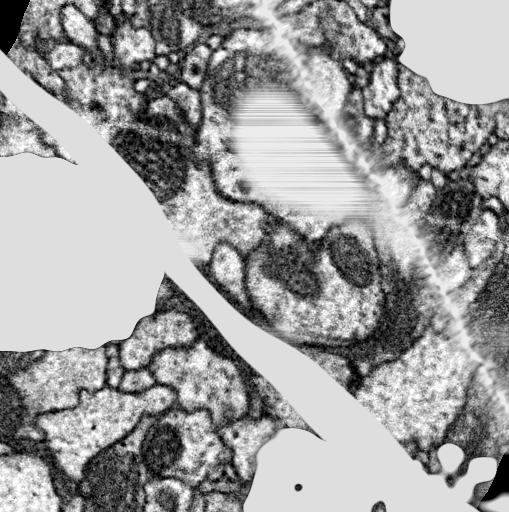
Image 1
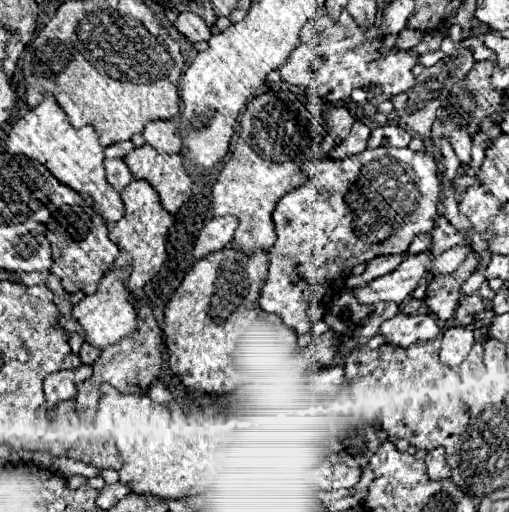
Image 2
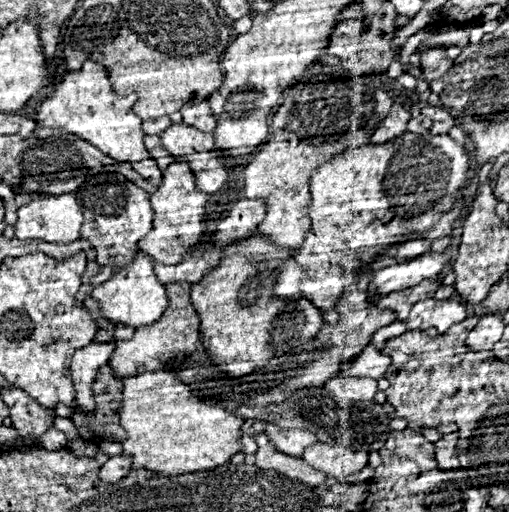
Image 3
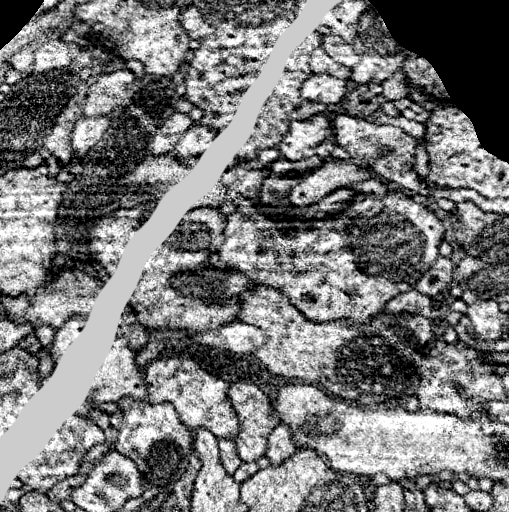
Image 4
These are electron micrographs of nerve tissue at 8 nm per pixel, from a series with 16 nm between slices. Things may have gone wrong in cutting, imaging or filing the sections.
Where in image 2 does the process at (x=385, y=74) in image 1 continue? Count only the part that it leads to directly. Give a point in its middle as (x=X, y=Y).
(x=403, y=330)

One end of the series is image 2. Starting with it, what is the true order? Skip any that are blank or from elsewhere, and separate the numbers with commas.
2, 1, 4, 3

